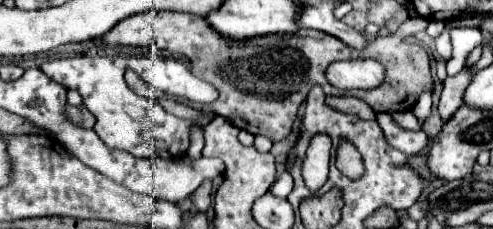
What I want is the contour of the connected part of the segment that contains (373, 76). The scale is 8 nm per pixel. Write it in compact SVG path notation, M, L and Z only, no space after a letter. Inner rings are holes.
M370 58L339 61L327 68L325 78L331 86L341 90L371 90L383 82L385 68Z

